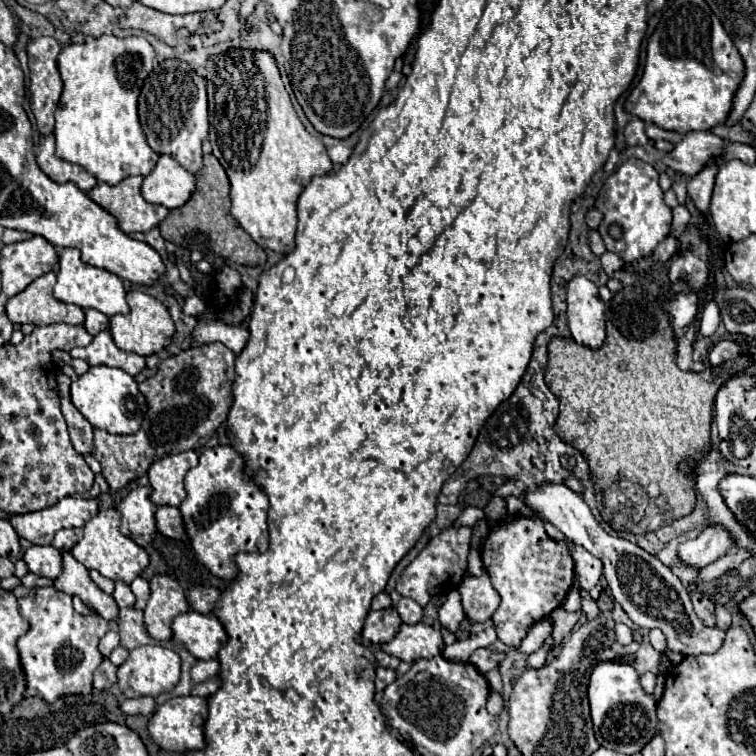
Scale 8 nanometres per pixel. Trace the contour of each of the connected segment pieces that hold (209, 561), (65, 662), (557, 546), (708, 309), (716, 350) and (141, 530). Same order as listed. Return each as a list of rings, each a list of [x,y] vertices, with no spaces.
[[[216,446],[208,448],[200,454],[200,464],[188,470],[184,478],[186,500],[180,504],[180,514],[184,520],[184,530],[190,546],[194,548],[200,564],[214,576],[222,580],[230,580],[236,574],[236,566],[232,562],[238,552],[264,552],[268,550],[268,528],[266,528],[266,512],[268,512],[268,496],[242,472],[242,458],[232,446]]]
[[[44,586],[44,588],[30,588],[28,596],[18,598],[18,608],[22,618],[30,624],[28,632],[18,638],[16,648],[18,648],[18,656],[20,656],[20,664],[22,664],[22,672],[26,676],[26,698],[42,698],[44,702],[54,702],[62,696],[68,694],[90,694],[92,692],[92,674],[98,668],[98,664],[104,660],[104,656],[98,652],[98,640],[100,636],[104,636],[108,632],[108,622],[102,620],[102,616],[98,614],[90,614],[90,616],[82,616],[74,610],[72,606],[72,598],[60,590],[56,590],[54,586]]]
[[[516,516],[514,520],[508,520],[504,524],[496,524],[486,542],[484,542],[484,550],[482,550],[482,560],[486,566],[486,572],[492,578],[494,588],[498,590],[502,602],[498,606],[498,610],[492,616],[494,628],[498,632],[498,638],[512,648],[518,648],[522,644],[522,640],[528,636],[528,628],[534,626],[536,622],[540,622],[542,618],[546,618],[552,610],[560,608],[570,586],[572,586],[572,576],[574,576],[574,562],[572,556],[568,552],[568,548],[562,542],[552,540],[546,532],[544,526],[536,520],[524,518],[524,516]]]
[[[710,300],[700,316],[700,334],[702,336],[712,336],[720,324],[720,310],[714,300]]]
[[[720,340],[720,342],[712,348],[712,352],[710,352],[710,362],[712,362],[714,366],[718,366],[718,364],[730,360],[730,358],[736,358],[740,352],[748,352],[746,344],[740,346],[740,344],[734,342],[734,340]]]
[[[138,486],[130,490],[124,498],[120,498],[116,506],[122,516],[120,532],[134,540],[138,546],[146,546],[156,534],[156,504],[150,502],[150,492],[150,486]]]

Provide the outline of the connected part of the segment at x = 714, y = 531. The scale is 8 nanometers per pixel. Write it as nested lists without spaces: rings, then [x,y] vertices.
[[[708,528],[708,530],[702,530],[698,538],[682,542],[678,546],[678,558],[684,566],[702,568],[718,560],[720,556],[724,556],[730,546],[732,546],[732,540],[728,532],[720,528]]]

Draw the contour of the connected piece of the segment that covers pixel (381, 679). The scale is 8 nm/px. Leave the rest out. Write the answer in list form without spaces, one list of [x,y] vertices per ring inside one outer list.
[[[376,668],[376,700],[380,700],[382,690],[398,678],[398,672],[392,668]]]

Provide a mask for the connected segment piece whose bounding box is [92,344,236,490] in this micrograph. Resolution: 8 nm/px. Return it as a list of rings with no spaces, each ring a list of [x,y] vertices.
[[[224,344],[192,348],[188,356],[168,356],[158,364],[158,372],[140,384],[148,410],[136,434],[114,436],[94,428],[92,454],[102,464],[102,474],[110,490],[118,490],[130,480],[144,476],[152,462],[170,454],[196,450],[198,444],[206,444],[214,436],[232,404],[230,382],[234,378],[234,358],[236,354]]]

